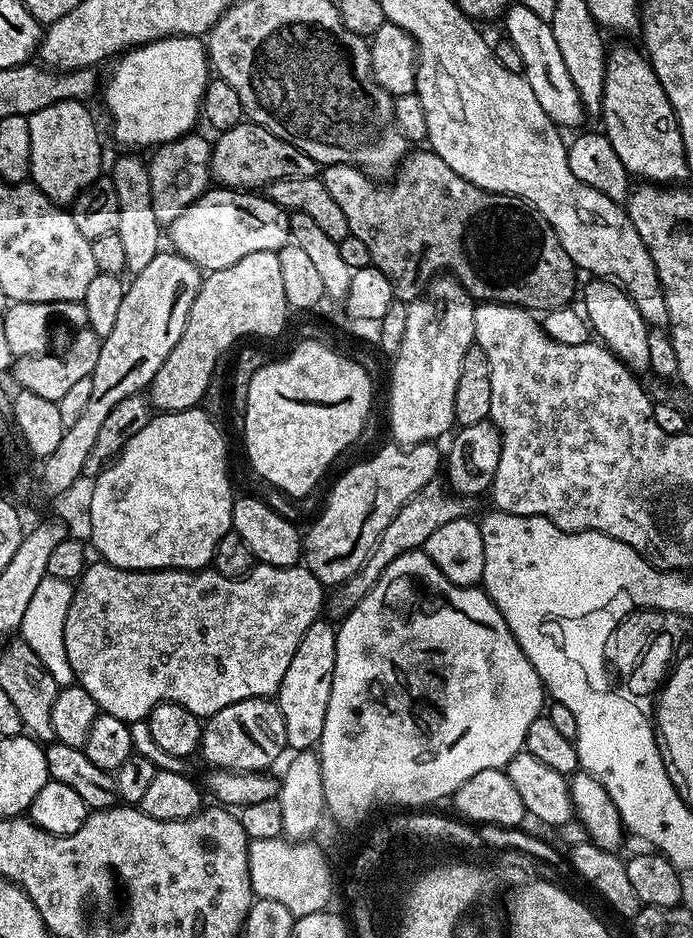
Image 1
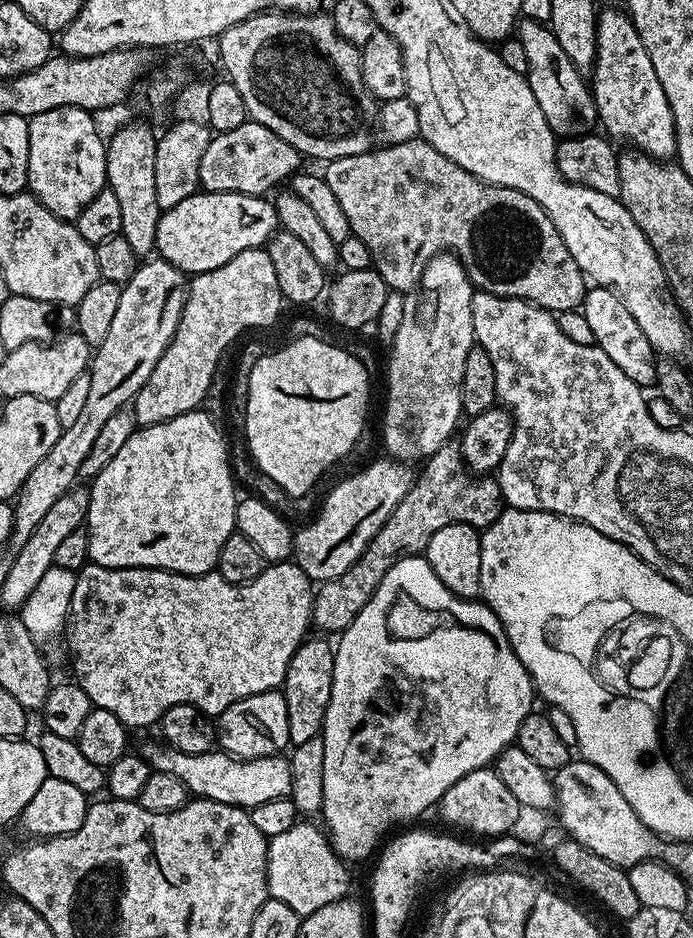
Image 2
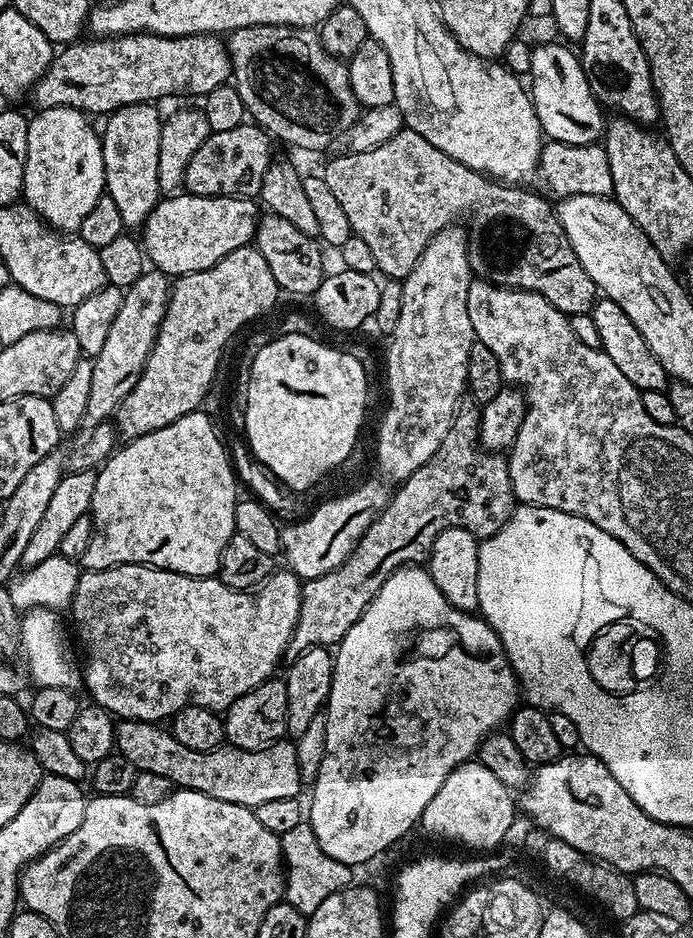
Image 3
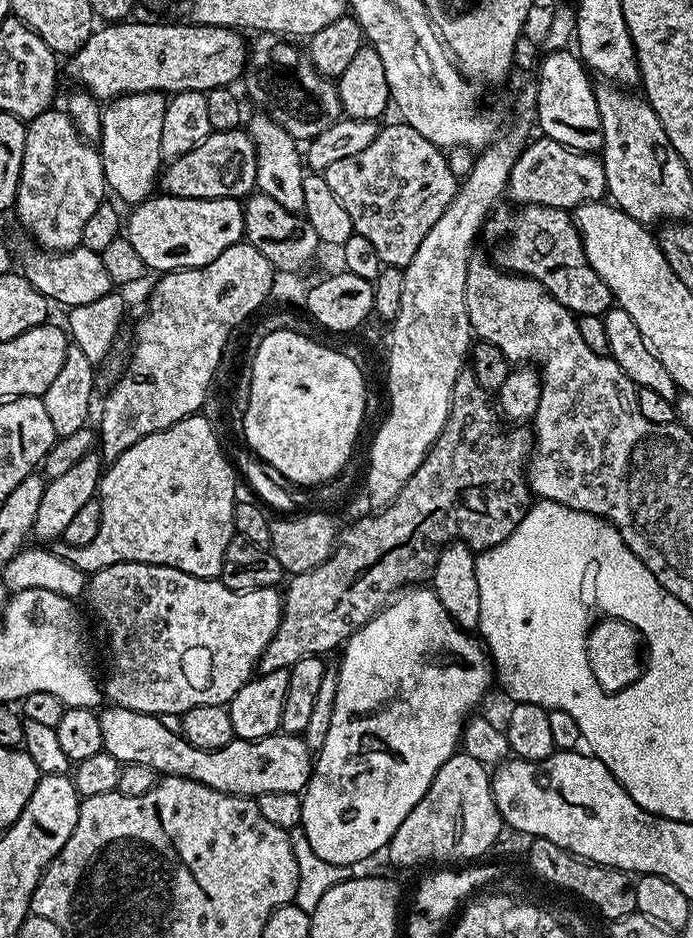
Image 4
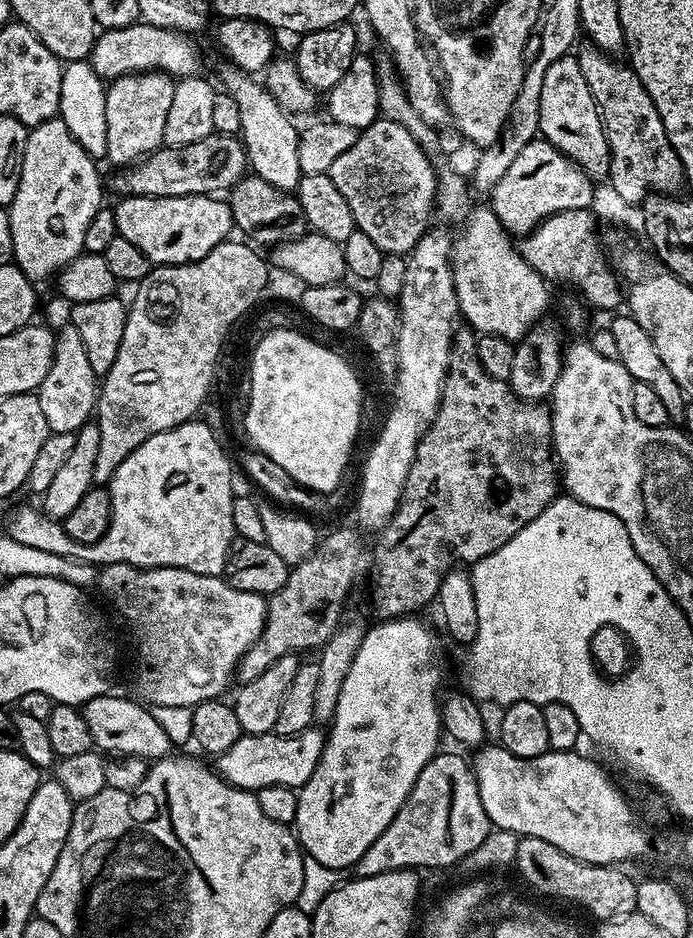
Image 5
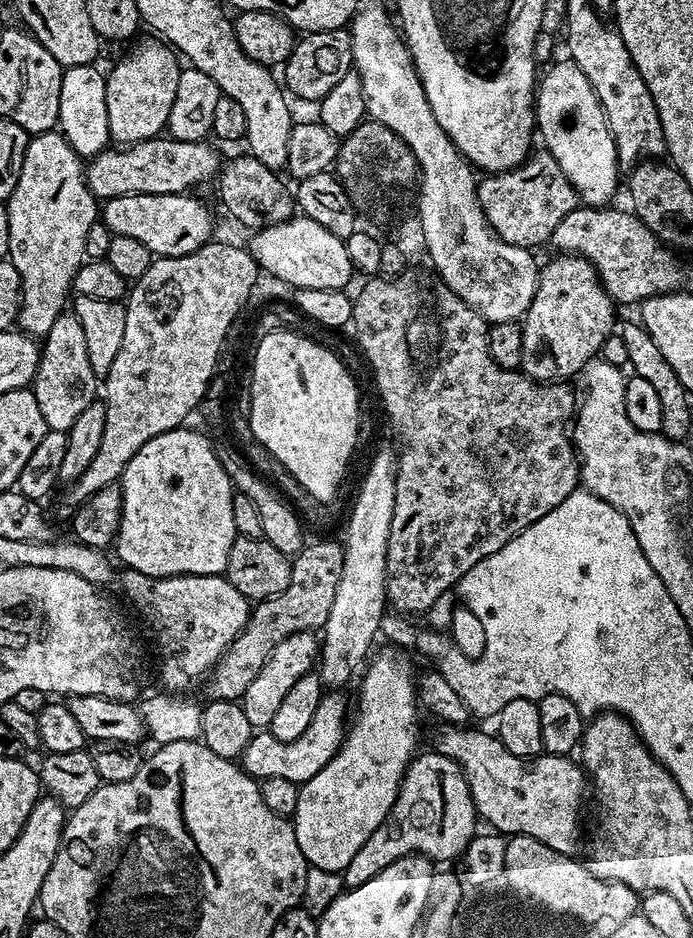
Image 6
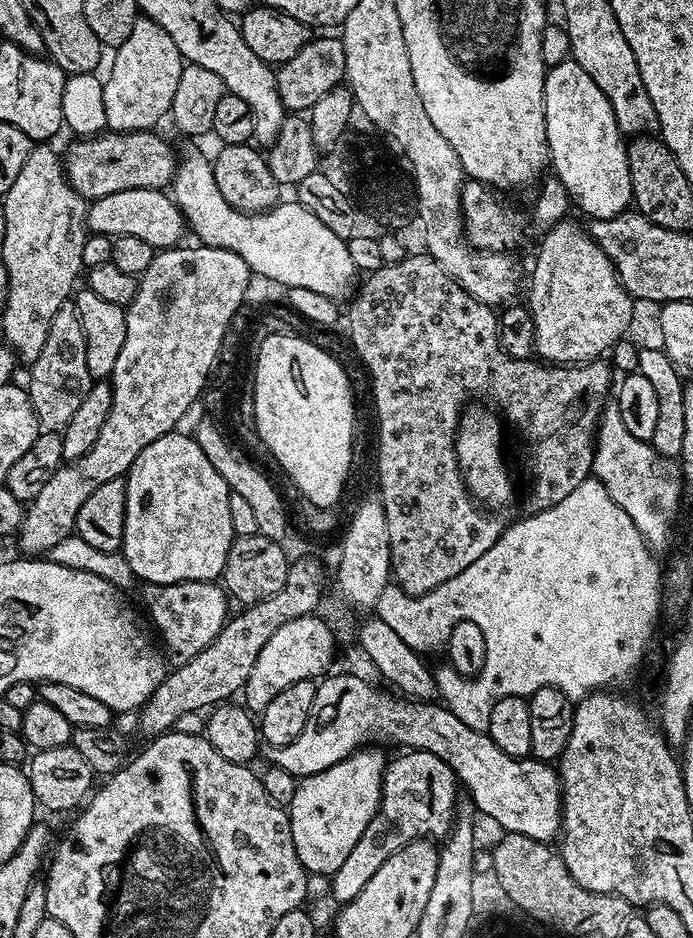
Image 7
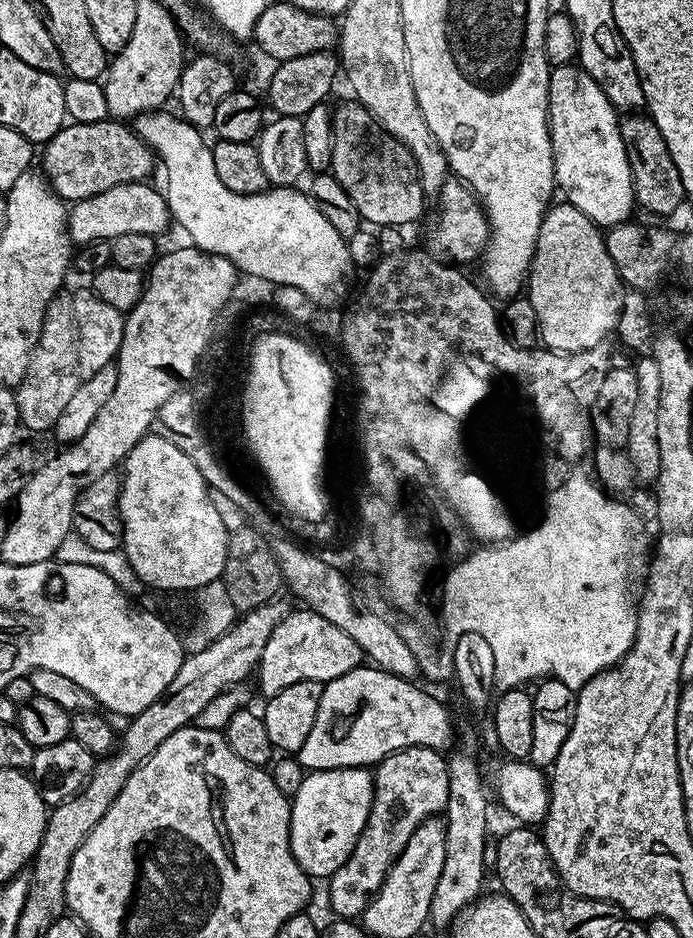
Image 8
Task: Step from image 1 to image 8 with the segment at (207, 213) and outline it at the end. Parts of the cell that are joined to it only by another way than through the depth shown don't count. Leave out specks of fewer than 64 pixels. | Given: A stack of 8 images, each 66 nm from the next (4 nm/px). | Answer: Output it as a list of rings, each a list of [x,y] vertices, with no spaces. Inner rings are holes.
[[[151,183],[119,184],[102,194],[94,194],[94,198],[75,201],[68,208],[68,237],[73,245],[89,244],[99,240],[111,241],[118,238],[118,234],[150,234],[159,237],[170,225],[168,201],[164,199],[163,191],[159,187],[151,188]]]

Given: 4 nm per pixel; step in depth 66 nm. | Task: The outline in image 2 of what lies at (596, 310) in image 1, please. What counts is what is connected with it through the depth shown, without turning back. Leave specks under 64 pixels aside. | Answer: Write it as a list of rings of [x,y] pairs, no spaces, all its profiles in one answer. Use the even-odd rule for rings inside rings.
[[[589,287],[584,293],[582,311],[590,325],[596,347],[602,349],[606,358],[610,358],[610,362],[614,362],[614,366],[618,366],[618,370],[622,370],[622,374],[630,378],[630,382],[634,382],[641,390],[651,389],[656,383],[658,353],[650,346],[650,338],[642,334],[642,326],[638,326],[638,322],[634,322],[630,315],[630,310],[626,310],[626,302],[622,302],[619,294],[609,288]]]

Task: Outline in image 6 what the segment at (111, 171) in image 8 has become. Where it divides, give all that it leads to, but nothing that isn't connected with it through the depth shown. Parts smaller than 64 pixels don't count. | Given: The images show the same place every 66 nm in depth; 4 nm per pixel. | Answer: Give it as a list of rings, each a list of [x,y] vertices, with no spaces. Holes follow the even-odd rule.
[[[161,134],[155,136],[152,140],[143,140],[137,144],[130,144],[127,146],[109,146],[100,152],[98,155],[91,157],[86,164],[86,183],[88,188],[92,191],[93,196],[96,197],[97,201],[103,202],[110,198],[118,198],[119,196],[129,196],[130,194],[174,194],[175,196],[187,193],[189,190],[196,190],[199,184],[204,184],[208,179],[215,177],[219,173],[222,167],[222,159],[215,152],[214,149],[208,145],[208,142],[204,140],[174,140],[169,138],[167,135]]]

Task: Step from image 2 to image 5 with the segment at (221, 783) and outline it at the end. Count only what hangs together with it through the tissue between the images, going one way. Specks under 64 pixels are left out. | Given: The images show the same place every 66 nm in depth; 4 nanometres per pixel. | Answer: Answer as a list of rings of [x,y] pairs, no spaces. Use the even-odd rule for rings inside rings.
[[[112,695],[95,696],[82,705],[86,726],[90,726],[93,745],[101,753],[141,756],[143,760],[155,762],[163,760],[173,751],[172,740],[168,737],[167,730],[156,721],[155,711],[149,710],[135,699],[132,701],[124,696]],[[313,726],[297,736],[277,736],[272,730],[261,736],[242,734],[230,750],[215,757],[214,767],[227,784],[244,788],[247,792],[256,793],[266,786],[286,786],[299,790],[304,787],[310,774],[314,774],[324,749],[326,736],[318,728]]]

